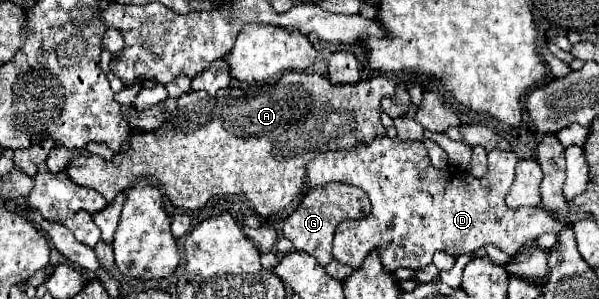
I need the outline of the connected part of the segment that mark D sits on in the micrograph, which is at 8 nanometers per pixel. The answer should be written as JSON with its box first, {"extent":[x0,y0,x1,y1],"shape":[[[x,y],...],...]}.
{"extent":[307,136,563,272],"shape":[[[377,136],[369,146],[361,146],[355,150],[333,150],[333,152],[329,150],[315,156],[307,164],[307,176],[309,176],[309,188],[325,186],[329,182],[343,182],[363,188],[371,198],[373,210],[367,218],[341,222],[337,226],[335,246],[333,246],[335,260],[357,270],[363,258],[367,256],[367,252],[375,248],[379,252],[385,270],[395,272],[397,268],[413,268],[413,270],[425,268],[427,264],[431,264],[433,254],[439,250],[451,256],[461,256],[461,254],[471,254],[485,244],[493,244],[505,254],[513,256],[523,244],[535,240],[537,236],[563,230],[563,222],[547,214],[543,208],[519,208],[519,210],[507,208],[505,196],[513,184],[515,166],[517,166],[517,158],[513,152],[491,150],[489,172],[485,178],[477,180],[467,170],[461,168],[453,168],[453,166],[447,166],[443,170],[433,168],[423,142],[405,142],[399,138]]]}

